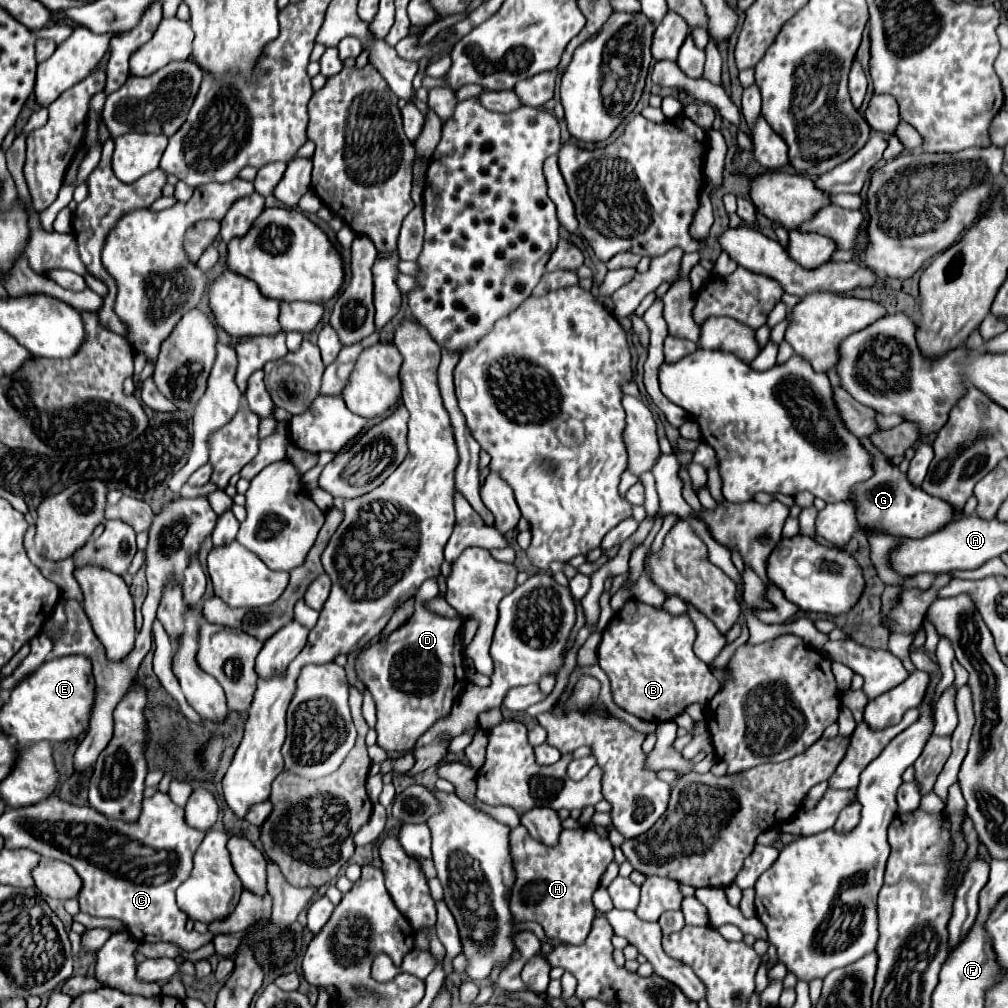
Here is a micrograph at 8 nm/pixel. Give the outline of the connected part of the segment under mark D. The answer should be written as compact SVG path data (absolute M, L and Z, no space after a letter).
M417 600L415 602L415 614L413 618L399 626L385 642L373 644L357 658L357 674L363 680L365 688L373 694L373 700L377 704L377 744L385 752L411 752L419 740L419 736L435 724L435 720L447 716L451 712L451 706L455 698L465 688L465 666L463 666L463 644L461 644L461 626L463 618L445 618L439 616Z

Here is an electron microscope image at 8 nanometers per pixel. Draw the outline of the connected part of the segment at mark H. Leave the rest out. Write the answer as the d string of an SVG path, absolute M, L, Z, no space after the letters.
M523 826L511 830L511 854L517 872L517 880L511 892L511 912L519 922L539 922L545 930L547 938L557 938L567 944L583 944L589 934L591 922L595 918L595 908L591 902L593 892L599 888L599 880L607 866L613 862L613 846L609 838L601 838L597 830L577 828L577 830L563 830L557 846L547 846L537 842L529 836Z

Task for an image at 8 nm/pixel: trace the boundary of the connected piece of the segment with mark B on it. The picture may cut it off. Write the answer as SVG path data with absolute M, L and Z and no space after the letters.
M627 600L625 606L611 618L605 628L603 642L599 648L599 666L605 670L611 682L611 694L617 706L649 722L667 722L679 716L689 704L707 704L719 692L719 680L713 676L709 666L701 662L693 652L695 626L687 614L673 616L661 606L649 606L639 600Z

